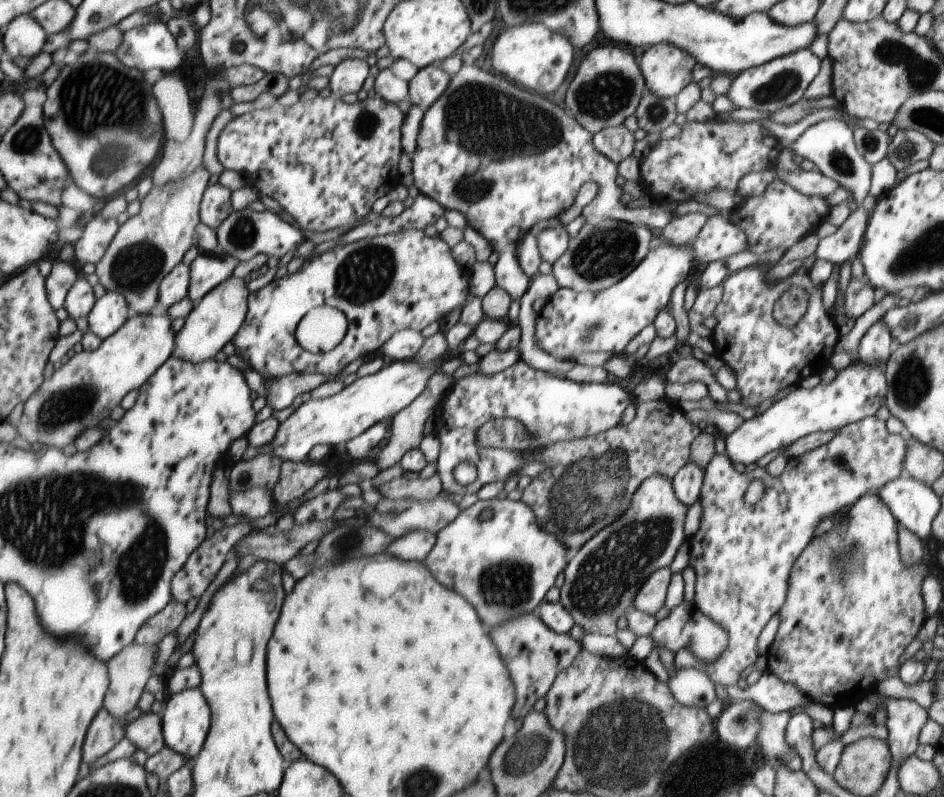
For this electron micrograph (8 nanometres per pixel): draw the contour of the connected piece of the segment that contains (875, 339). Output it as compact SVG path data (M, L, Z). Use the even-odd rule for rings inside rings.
M876 320L862 335L857 346L859 360L867 366L881 366L890 355L894 343L889 328Z

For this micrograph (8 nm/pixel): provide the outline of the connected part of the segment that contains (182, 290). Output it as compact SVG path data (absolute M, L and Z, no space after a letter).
M178 264L159 286L159 303L170 309L176 302L187 298L191 286L191 267Z

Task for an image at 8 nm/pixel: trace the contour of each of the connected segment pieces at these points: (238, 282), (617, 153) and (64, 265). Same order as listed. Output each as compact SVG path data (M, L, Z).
M234 276L214 288L185 319L184 325L177 335L173 355L179 356L187 362L193 362L193 364L195 362L201 364L203 360L217 358L217 354L224 351L225 346L232 342L235 334L241 330L248 313L249 296L247 284L243 282L242 278Z
M619 124L592 134L594 147L615 164L631 155L634 138L631 131Z
M54 259L54 266L51 276L46 278L47 292L50 296L50 302L54 305L56 311L66 306L66 298L75 282L79 280L77 270L73 268L72 263L63 262Z

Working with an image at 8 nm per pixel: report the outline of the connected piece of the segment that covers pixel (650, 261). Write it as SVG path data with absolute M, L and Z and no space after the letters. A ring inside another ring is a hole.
M651 237L643 260L617 284L594 293L559 287L539 314L533 315L537 346L555 358L573 361L581 352L623 354L625 344L643 326L652 324L655 312L668 305L671 290L687 278L693 260L691 243L679 246L667 244L662 237Z

